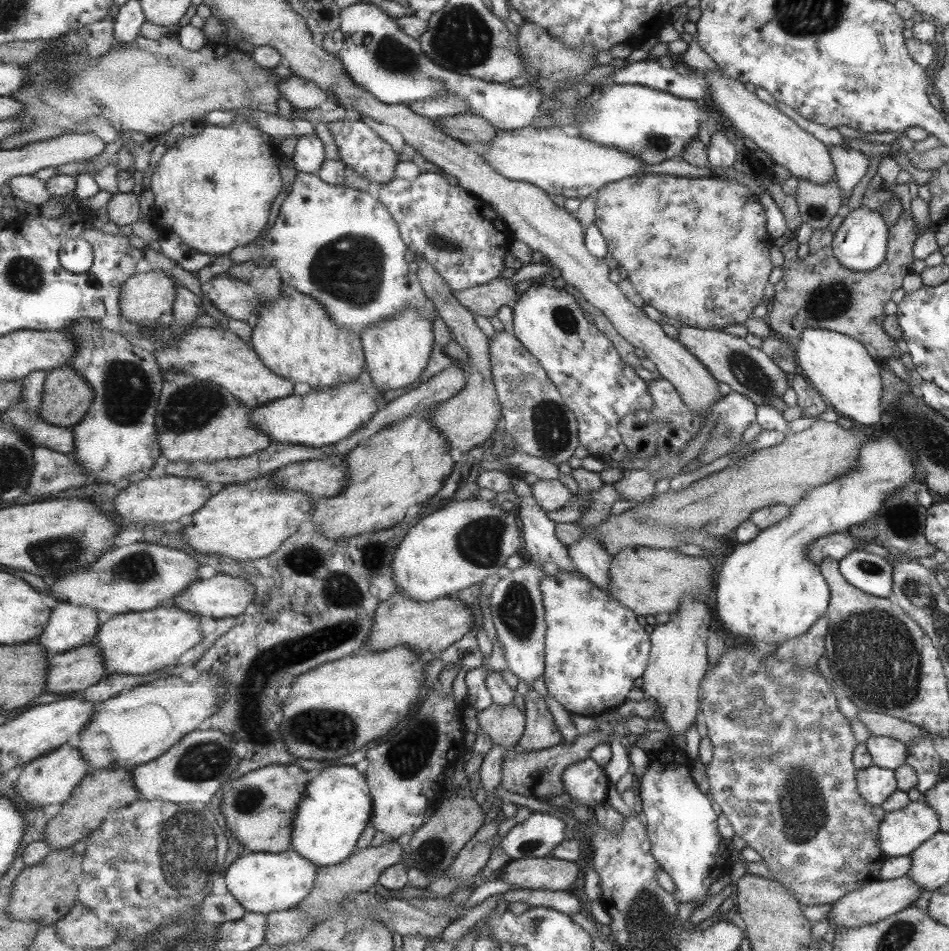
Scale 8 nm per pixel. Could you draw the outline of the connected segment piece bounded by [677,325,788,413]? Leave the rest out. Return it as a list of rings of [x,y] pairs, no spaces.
[[[681,325],[677,328],[677,340],[702,362],[716,382],[729,386],[732,392],[751,400],[754,406],[769,406],[785,412],[787,406],[781,400],[787,390],[787,378],[783,371],[760,349],[749,346],[741,337],[719,330],[703,330]]]

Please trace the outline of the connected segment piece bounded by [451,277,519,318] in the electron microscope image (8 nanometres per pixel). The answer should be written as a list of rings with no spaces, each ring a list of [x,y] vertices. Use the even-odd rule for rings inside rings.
[[[499,278],[489,280],[487,284],[453,290],[451,294],[473,315],[495,316],[501,306],[511,307],[517,302],[519,293],[511,279]]]

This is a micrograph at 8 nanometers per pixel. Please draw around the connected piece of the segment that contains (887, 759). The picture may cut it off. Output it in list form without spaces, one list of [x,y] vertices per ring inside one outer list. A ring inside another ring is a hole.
[[[871,735],[864,743],[871,757],[871,764],[879,768],[893,771],[905,764],[909,754],[902,741],[893,740],[891,737]]]

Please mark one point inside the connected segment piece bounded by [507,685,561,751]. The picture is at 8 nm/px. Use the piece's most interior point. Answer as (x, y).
(540, 732)

